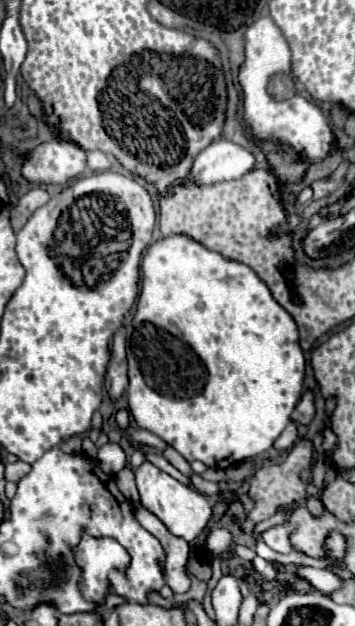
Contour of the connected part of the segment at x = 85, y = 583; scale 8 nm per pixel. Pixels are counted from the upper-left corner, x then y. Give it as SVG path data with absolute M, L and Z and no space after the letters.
M88 532L82 534L78 546L72 552L74 562L82 572L78 590L82 598L92 602L98 610L100 606L104 606L110 594L108 574L112 570L126 572L126 568L130 566L130 554L114 538L96 538Z

